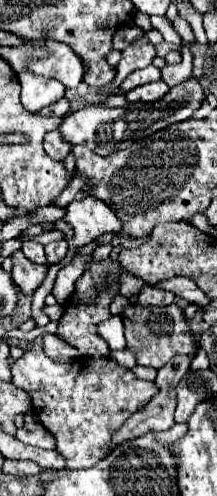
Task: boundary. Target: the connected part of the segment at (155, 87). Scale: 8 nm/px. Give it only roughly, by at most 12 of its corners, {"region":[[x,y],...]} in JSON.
{"region":[[160,81],[126,93],[130,103],[152,103],[164,97],[168,85]]}

